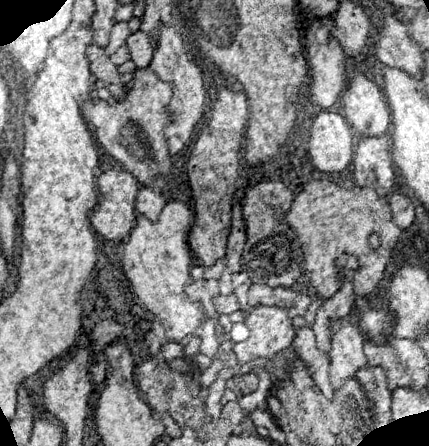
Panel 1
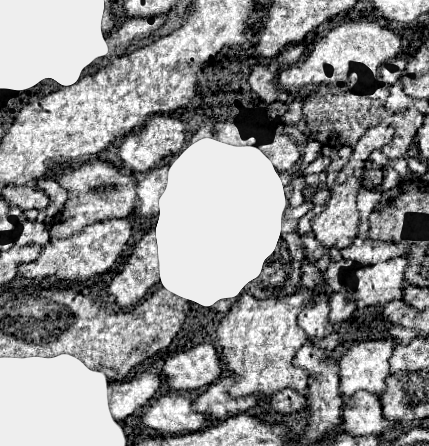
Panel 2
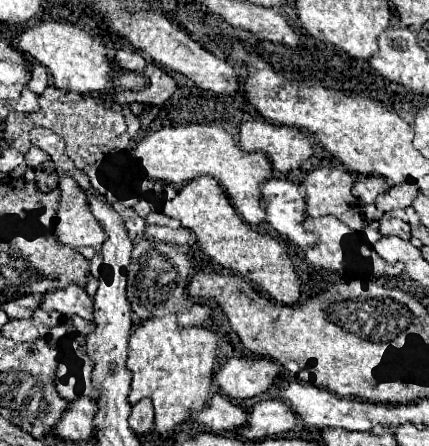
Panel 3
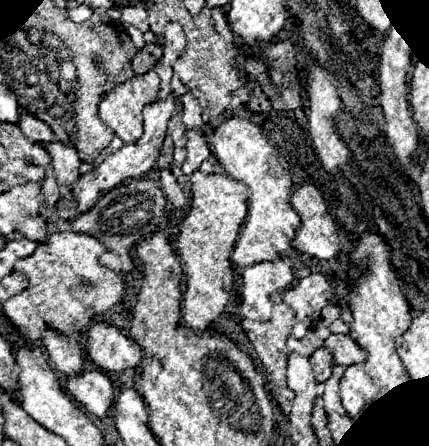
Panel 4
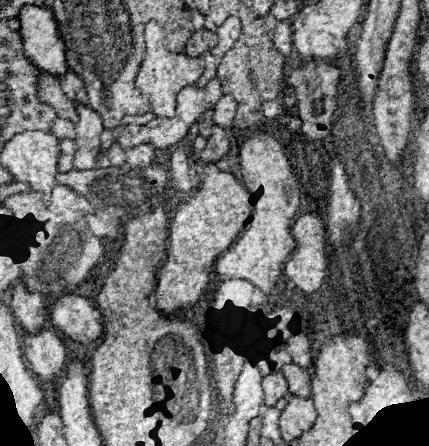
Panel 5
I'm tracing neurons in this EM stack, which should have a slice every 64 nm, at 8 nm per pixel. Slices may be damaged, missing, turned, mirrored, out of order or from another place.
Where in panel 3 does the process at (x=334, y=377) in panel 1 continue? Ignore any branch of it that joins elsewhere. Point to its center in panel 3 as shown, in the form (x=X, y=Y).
(x=74, y=301)

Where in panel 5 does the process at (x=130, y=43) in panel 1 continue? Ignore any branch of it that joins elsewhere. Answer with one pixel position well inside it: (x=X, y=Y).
(x=274, y=387)

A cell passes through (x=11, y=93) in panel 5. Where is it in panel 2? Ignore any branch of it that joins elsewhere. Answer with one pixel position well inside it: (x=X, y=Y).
(x=423, y=377)

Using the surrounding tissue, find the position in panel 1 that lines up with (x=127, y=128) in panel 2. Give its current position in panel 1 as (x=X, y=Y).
(x=90, y=191)

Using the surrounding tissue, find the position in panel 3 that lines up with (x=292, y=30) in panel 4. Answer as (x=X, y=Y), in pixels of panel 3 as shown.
(x=108, y=44)

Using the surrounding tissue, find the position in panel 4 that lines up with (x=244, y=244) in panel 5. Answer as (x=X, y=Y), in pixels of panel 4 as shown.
(x=249, y=234)

